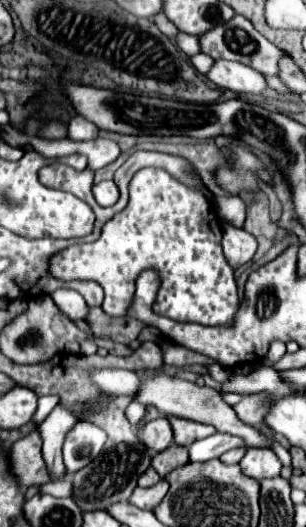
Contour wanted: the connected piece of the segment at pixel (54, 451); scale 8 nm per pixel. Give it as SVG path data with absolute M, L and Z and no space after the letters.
M56 406L50 416L38 426L38 432L44 440L44 462L48 468L48 474L52 480L62 480L66 476L66 468L62 462L62 444L64 444L64 434L76 424L80 418L66 410L64 406Z

